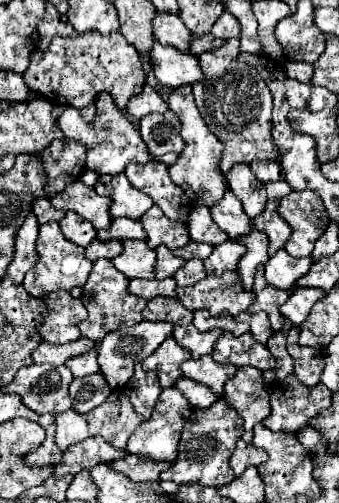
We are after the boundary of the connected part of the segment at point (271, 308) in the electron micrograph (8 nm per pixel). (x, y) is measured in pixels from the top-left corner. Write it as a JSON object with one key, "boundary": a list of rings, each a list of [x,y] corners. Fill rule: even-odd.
{"boundary":[[[263,265],[257,267],[253,291],[257,293],[257,299],[255,299],[255,303],[247,311],[265,311],[269,315],[271,329],[279,331],[283,327],[283,323],[285,323],[285,317],[281,315],[279,307],[281,307],[281,303],[285,303],[289,293],[287,291],[279,291],[277,287],[271,287],[269,283],[265,283],[265,269],[263,269]]]}

